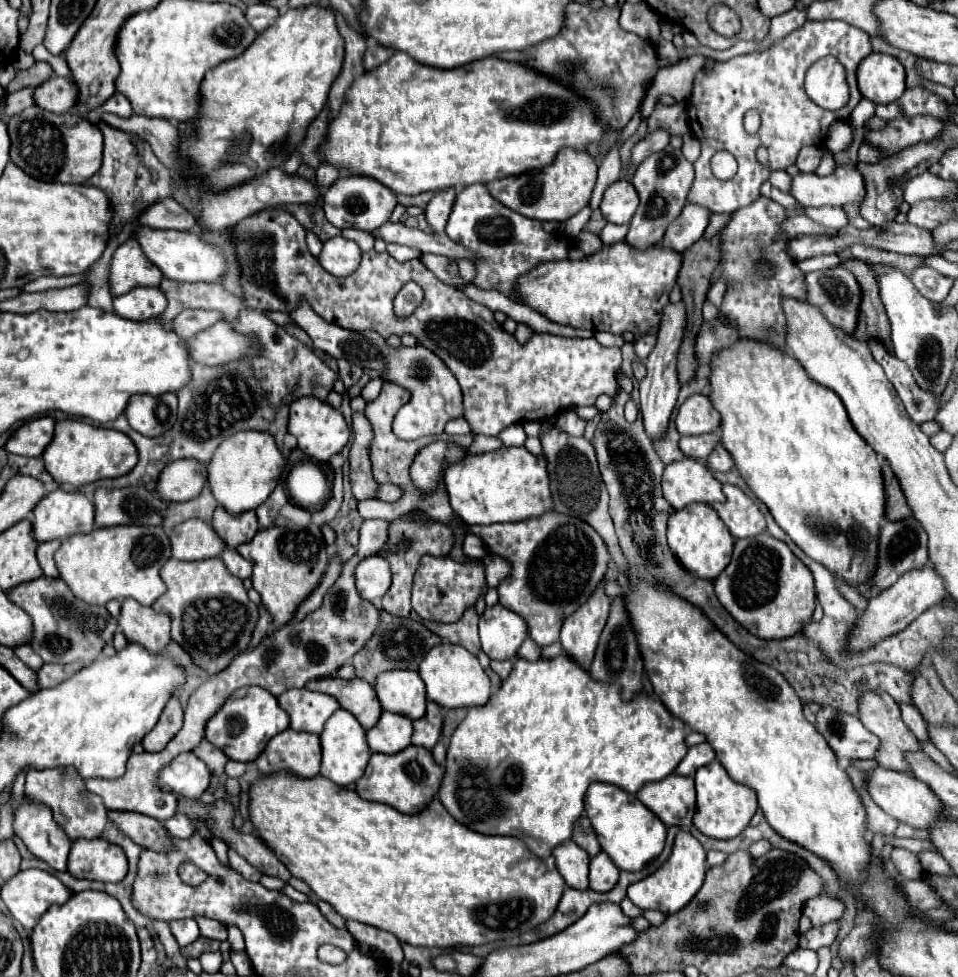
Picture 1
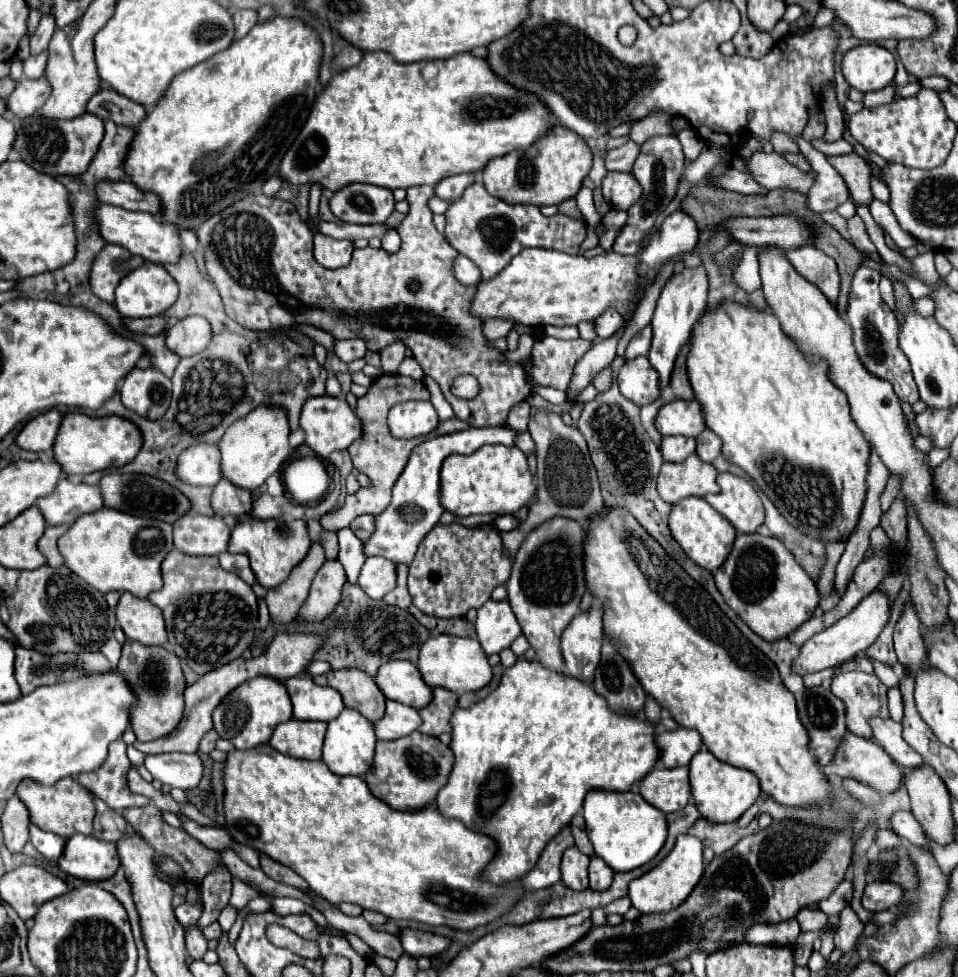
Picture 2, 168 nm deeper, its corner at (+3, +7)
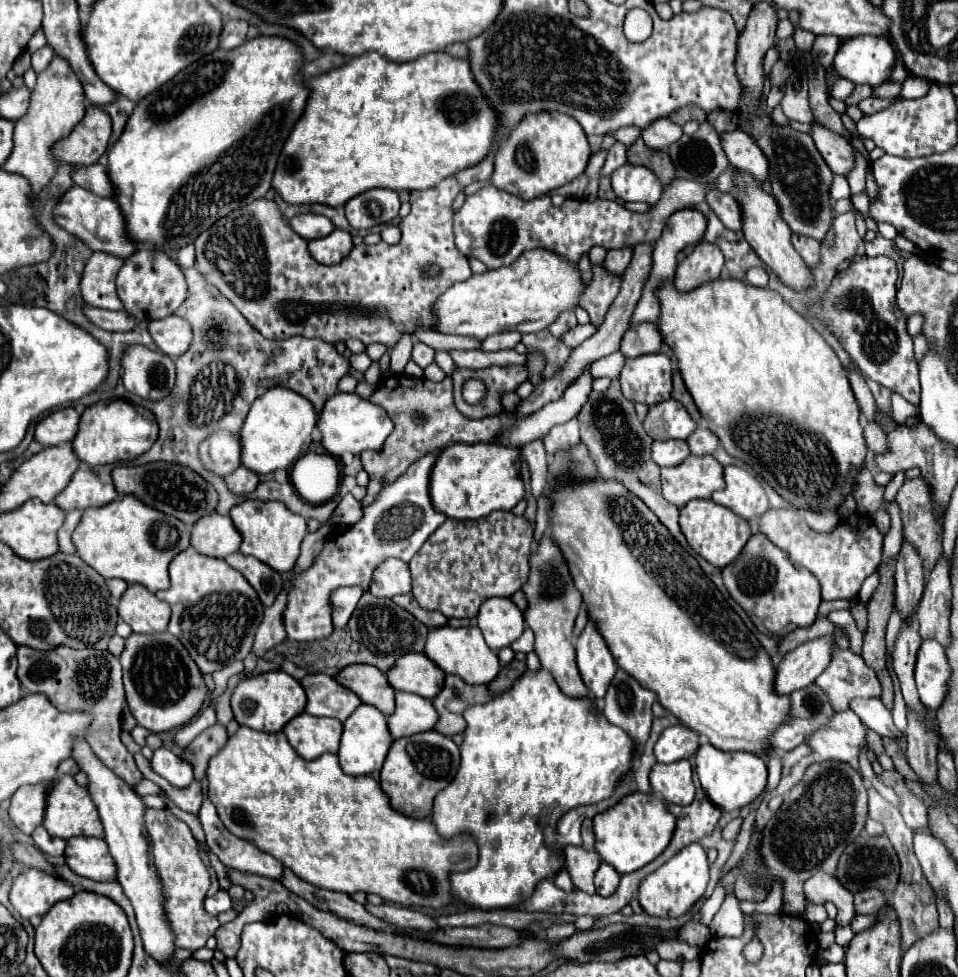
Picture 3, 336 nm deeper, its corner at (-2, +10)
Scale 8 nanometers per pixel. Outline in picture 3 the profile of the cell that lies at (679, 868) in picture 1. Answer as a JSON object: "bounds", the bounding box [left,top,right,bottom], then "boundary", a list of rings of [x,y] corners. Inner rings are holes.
{"bounds":[639,843,709,917],"boundary":[[[699,843],[687,845],[675,857],[671,857],[663,867],[647,875],[639,885],[639,903],[647,915],[653,917],[679,917],[691,909],[691,905],[703,895],[709,881],[707,853]]]}

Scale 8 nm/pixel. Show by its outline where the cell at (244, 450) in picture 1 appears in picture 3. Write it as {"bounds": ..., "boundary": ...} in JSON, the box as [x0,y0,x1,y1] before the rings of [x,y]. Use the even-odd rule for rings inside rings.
{"bounds":[241,389,317,475],"boundary":[[[269,389],[265,395],[255,399],[241,427],[241,465],[257,475],[293,467],[293,463],[303,457],[311,445],[311,429],[315,427],[315,421],[317,415],[305,397],[291,389]]]}

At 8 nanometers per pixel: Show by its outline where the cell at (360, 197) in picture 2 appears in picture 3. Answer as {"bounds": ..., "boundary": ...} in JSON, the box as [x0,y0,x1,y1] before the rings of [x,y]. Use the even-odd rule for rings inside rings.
{"bounds":[345,189,401,229],"boundary":[[[369,189],[345,203],[345,215],[355,229],[387,225],[399,215],[401,201],[391,189]]]}

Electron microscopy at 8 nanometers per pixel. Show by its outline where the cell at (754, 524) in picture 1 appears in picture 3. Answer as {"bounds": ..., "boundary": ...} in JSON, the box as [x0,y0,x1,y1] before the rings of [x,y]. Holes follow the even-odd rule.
{"bounds":[711,465,769,521],"boundary":[[[729,465],[725,467],[727,487],[715,491],[711,499],[723,507],[729,507],[745,521],[755,521],[769,509],[767,491],[763,487],[766,481],[760,479],[763,478],[751,469]]]}

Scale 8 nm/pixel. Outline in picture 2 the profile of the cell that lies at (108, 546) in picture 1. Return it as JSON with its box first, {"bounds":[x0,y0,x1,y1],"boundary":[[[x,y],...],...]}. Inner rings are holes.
{"bounds":[58,506,174,598],"boundary":[[[104,506],[94,514],[80,516],[58,540],[58,548],[64,556],[64,564],[102,594],[118,590],[146,598],[150,592],[162,588],[160,564],[174,548],[172,524],[128,516],[126,512]]]}

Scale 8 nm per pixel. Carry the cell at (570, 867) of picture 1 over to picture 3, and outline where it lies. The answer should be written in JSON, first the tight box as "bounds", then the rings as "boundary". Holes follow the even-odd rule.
{"bounds":[565,847,601,893],"boundary":[[[565,847],[565,867],[579,891],[595,893],[593,875],[601,865],[597,851],[585,851],[583,847]]]}

